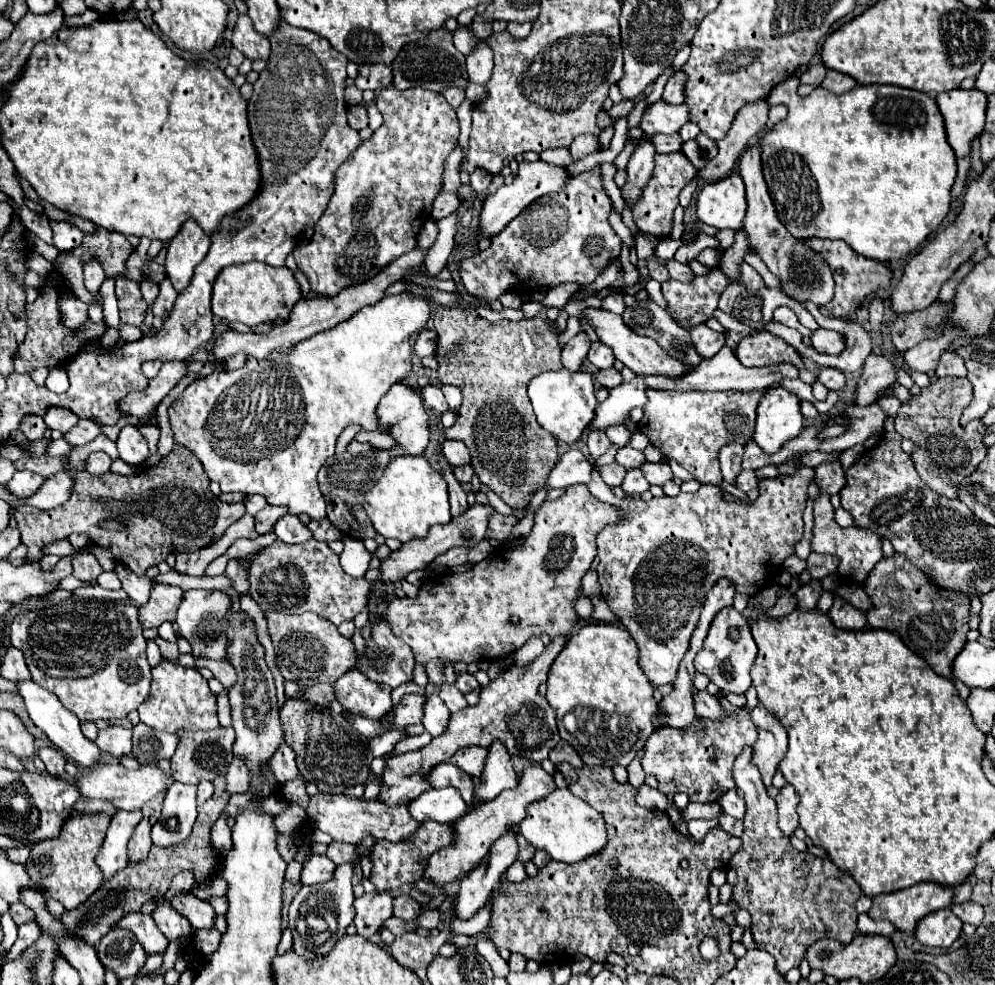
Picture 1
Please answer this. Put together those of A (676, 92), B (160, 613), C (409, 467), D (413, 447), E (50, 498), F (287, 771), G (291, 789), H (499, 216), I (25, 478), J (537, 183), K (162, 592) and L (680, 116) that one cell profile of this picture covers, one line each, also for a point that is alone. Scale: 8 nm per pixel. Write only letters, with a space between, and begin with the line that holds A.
A
B K
C
D
E
F
G
H J
I
L

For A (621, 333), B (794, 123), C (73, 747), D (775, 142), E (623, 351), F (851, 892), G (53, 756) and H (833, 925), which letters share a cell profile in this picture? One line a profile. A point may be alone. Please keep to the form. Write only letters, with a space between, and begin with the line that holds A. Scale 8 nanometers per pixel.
A E
B D
C
F H
G

